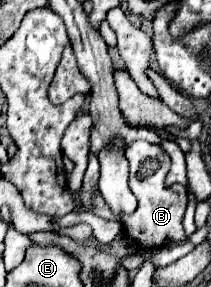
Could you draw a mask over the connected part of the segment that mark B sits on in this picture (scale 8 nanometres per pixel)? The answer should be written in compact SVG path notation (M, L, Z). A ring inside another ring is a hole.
M136 140L126 146L126 158L130 162L130 190L138 198L138 208L130 214L130 218L118 218L111 212L99 190L96 190L92 192L92 214L104 220L118 220L122 224L122 234L130 238L132 246L136 246L138 250L160 248L170 242L184 244L188 238L182 228L182 218L188 206L188 192L180 184L166 186L164 180L170 170L170 156L160 146L154 146L144 140Z

